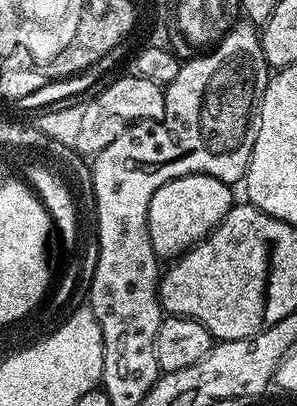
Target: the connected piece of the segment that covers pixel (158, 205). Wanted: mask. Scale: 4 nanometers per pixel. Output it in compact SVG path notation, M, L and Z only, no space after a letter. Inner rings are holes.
M205 174L182 176L165 182L161 190L153 194L147 215L147 229L156 257L178 258L188 248L210 236L212 230L227 217L227 211L233 207L231 192L232 185Z

